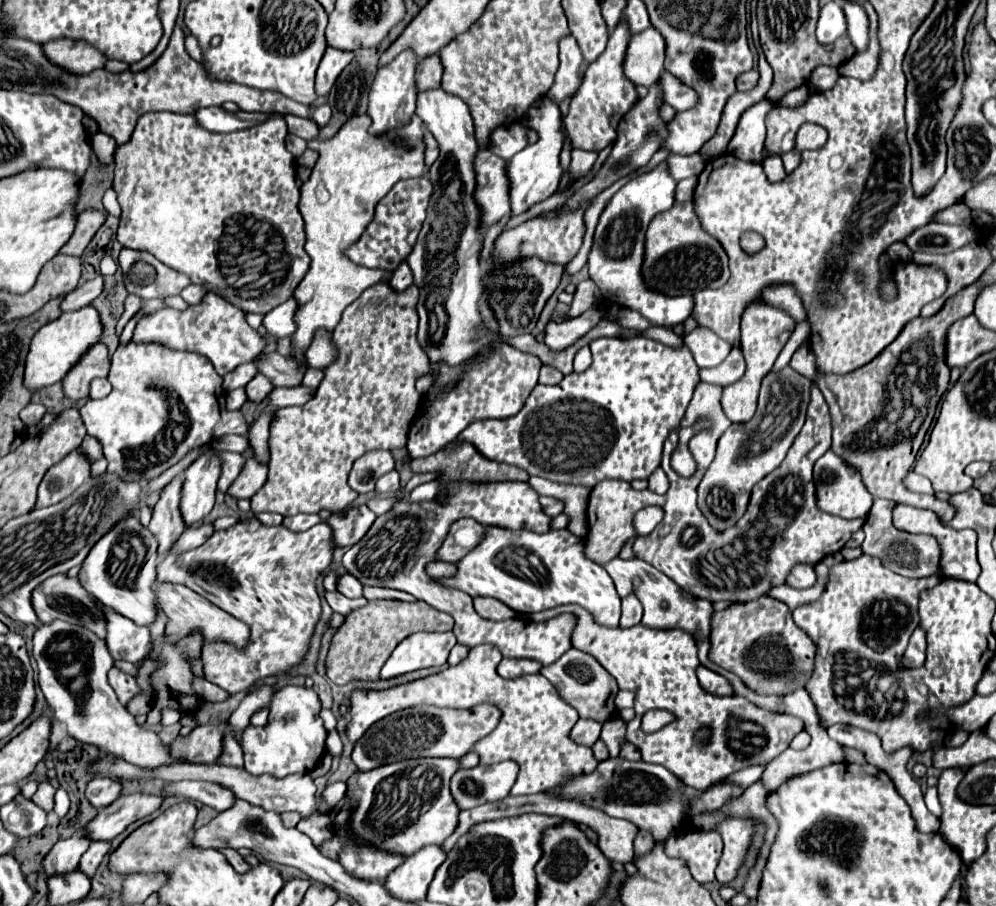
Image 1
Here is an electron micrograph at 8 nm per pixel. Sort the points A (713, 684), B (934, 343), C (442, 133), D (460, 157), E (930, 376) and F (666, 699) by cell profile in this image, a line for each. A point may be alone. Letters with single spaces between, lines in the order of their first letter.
A
B E
C D
F

